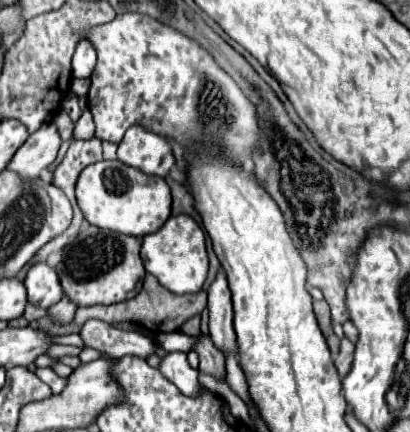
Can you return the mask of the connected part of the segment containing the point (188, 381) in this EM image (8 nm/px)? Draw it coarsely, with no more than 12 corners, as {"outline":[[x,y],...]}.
{"outline":[[170,352],[160,372],[186,396],[200,396],[198,380],[186,354]]}

